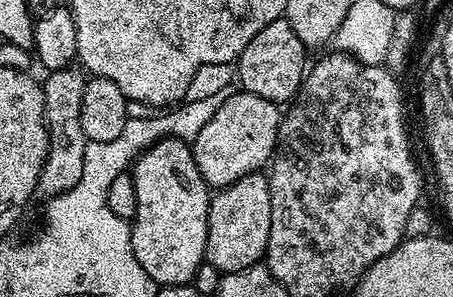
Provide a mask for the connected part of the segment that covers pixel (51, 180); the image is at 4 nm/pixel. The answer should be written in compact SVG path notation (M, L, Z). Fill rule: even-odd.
M75 65L67 66L61 70L51 71L47 75L48 79L43 79L44 87L44 123L48 129L48 155L44 161L44 167L40 173L39 193L44 196L55 196L66 192L82 178L82 164L84 163L84 153L88 147L88 142L82 132L80 123L80 113L82 112L82 92L86 74L83 69Z

